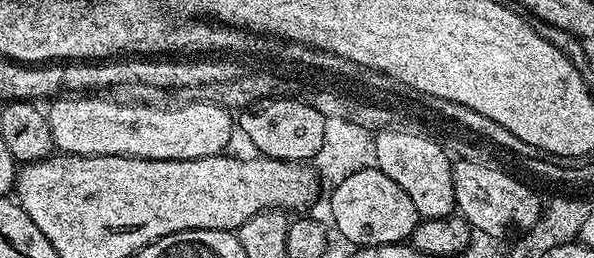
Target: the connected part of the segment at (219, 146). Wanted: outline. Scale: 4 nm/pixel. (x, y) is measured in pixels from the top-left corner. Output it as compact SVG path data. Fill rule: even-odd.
M58 97L49 104L46 120L59 152L192 161L223 154L230 138L236 135L235 116L220 104L198 101L179 107L149 107L146 103L117 103L102 98L106 97Z

